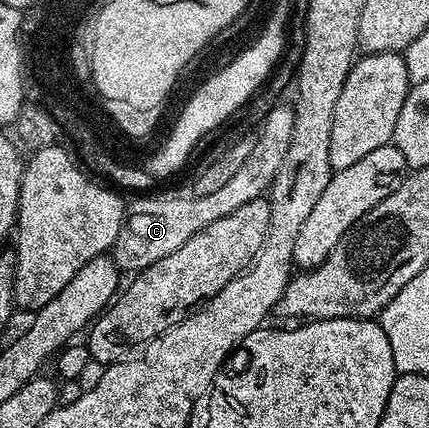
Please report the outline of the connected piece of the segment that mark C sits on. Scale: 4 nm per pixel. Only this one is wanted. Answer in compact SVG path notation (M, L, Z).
M273 106L269 113L260 119L259 126L261 131L253 138L253 147L247 160L243 160L243 165L235 171L235 176L231 176L231 180L227 180L227 184L222 184L217 191L198 198L165 194L162 198L137 198L133 203L128 203L125 222L111 251L118 270L145 270L155 264L155 260L171 256L175 248L187 244L187 240L191 240L195 232L207 228L207 224L215 224L215 220L231 216L235 208L243 208L243 204L262 197L268 191L269 185L275 180L275 172L279 172L279 164L283 164L283 156L287 156L287 144L291 144L291 132L295 128L293 106Z

